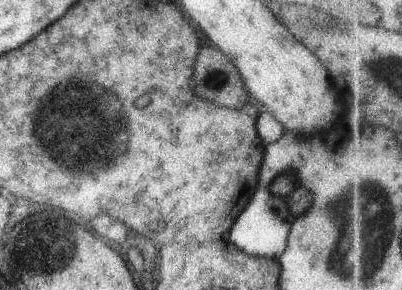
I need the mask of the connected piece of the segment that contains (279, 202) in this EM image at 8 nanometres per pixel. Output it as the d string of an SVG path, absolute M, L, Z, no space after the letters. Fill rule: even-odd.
M268 187L256 188L245 208L241 210L241 214L237 216L235 224L231 226L229 240L247 255L276 259L286 246L292 219L283 198L273 196Z

